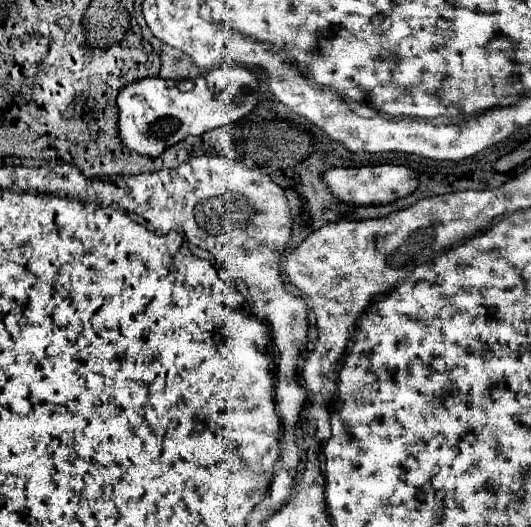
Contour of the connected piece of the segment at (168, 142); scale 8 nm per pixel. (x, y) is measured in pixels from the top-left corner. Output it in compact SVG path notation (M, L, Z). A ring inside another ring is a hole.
M225 65L197 77L187 91L179 87L177 81L161 77L135 81L123 87L117 95L117 127L121 145L141 157L157 159L165 149L183 141L187 135L201 135L251 113L257 103L257 85L257 77L237 65Z

